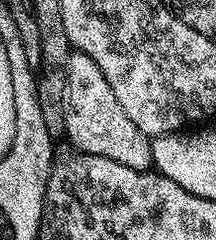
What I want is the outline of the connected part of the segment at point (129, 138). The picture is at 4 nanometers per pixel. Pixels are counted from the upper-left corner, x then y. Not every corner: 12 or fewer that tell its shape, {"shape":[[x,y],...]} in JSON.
{"shape":[[94,57],[66,65],[64,135],[82,153],[150,171],[152,139]]}

